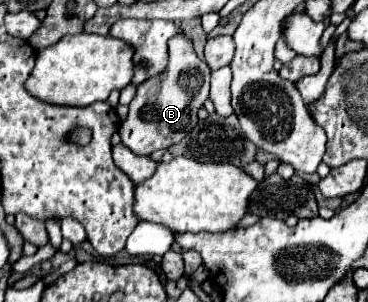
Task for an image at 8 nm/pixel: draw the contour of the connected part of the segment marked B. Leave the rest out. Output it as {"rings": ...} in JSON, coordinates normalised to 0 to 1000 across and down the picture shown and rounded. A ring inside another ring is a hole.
{"rings":[[[486,109],[459,136],[454,228],[372,288],[367,328],[351,341],[351,387],[329,407],[329,474],[372,513],[410,513],[427,493],[459,493],[497,467],[541,407],[541,361],[568,328],[568,215],[535,195],[519,129]]]}

